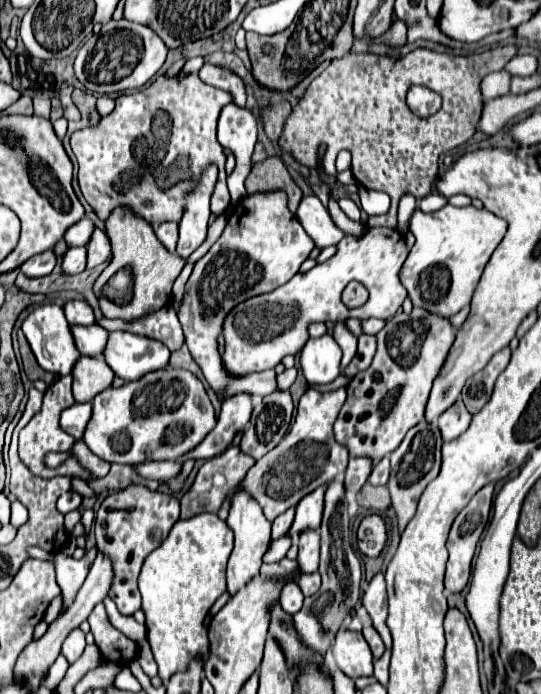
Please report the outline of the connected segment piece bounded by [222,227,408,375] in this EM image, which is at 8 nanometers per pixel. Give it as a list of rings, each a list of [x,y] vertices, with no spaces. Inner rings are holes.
[[[372,227],[372,229],[364,231],[360,237],[354,237],[354,235],[344,237],[338,243],[338,253],[332,259],[328,259],[326,263],[316,265],[308,273],[296,273],[286,285],[278,287],[272,293],[258,295],[258,297],[244,301],[242,305],[236,305],[224,321],[226,349],[224,349],[222,359],[224,359],[226,369],[234,375],[274,369],[286,355],[296,355],[306,345],[308,325],[316,323],[316,321],[326,323],[326,321],[342,321],[348,317],[358,317],[358,319],[370,319],[370,317],[388,319],[388,317],[392,317],[402,307],[402,303],[406,299],[406,289],[402,287],[402,283],[398,279],[398,271],[400,271],[406,255],[408,255],[408,247],[406,247],[400,231],[388,229],[388,227]],[[350,281],[360,281],[370,293],[368,301],[360,309],[350,309],[342,303],[342,291]]]

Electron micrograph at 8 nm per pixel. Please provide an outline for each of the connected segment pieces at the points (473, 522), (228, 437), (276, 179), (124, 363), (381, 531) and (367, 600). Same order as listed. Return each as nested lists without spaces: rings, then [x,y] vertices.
[[[494,483],[486,485],[480,493],[476,493],[472,497],[472,501],[458,513],[452,529],[450,529],[450,539],[446,543],[448,547],[448,565],[446,565],[446,579],[444,579],[444,585],[446,585],[446,591],[448,593],[460,593],[464,591],[464,587],[468,585],[470,581],[470,573],[472,573],[472,559],[474,559],[474,553],[476,553],[476,547],[478,547],[478,541],[482,537],[482,531],[488,523],[488,515],[490,515],[490,507],[492,507],[492,497],[494,497]]]
[[[240,393],[234,397],[226,397],[222,401],[222,411],[218,415],[216,427],[208,433],[202,445],[198,445],[198,449],[192,449],[186,457],[180,457],[180,461],[190,459],[190,457],[192,459],[216,457],[216,453],[222,453],[234,441],[236,433],[244,429],[250,415],[252,415],[252,395]]]
[[[270,157],[270,159],[254,165],[250,175],[246,177],[246,191],[248,191],[248,195],[264,193],[264,191],[286,191],[288,209],[292,213],[296,211],[296,207],[302,199],[302,191],[292,181],[292,177],[286,171],[280,157]]]
[[[126,331],[110,333],[106,345],[106,363],[124,381],[138,381],[142,375],[168,367],[170,351],[154,339],[138,337]]]
[[[368,515],[358,527],[358,549],[366,557],[378,557],[386,545],[386,521],[380,515]]]
[[[378,573],[378,575],[368,583],[366,593],[362,595],[362,603],[364,603],[366,611],[370,613],[374,627],[376,627],[378,633],[382,635],[382,639],[384,639],[384,643],[386,643],[386,649],[392,647],[390,629],[388,629],[388,625],[386,625],[386,619],[388,619],[388,591],[386,591],[386,581],[384,581],[384,575],[382,575],[382,573]]]

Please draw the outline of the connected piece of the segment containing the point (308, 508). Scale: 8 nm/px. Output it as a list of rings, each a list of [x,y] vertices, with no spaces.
[[[322,485],[322,487],[314,489],[314,493],[310,493],[310,497],[304,497],[296,505],[296,519],[294,519],[294,525],[292,525],[288,535],[296,537],[302,529],[308,529],[308,527],[310,529],[318,529],[320,527],[326,489],[328,489],[328,485]]]

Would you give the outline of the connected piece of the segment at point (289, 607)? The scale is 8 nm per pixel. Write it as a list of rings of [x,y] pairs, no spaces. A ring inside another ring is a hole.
[[[288,583],[280,595],[280,607],[288,615],[294,615],[294,613],[298,613],[298,609],[302,609],[302,603],[304,603],[304,595],[302,595],[300,587],[296,583]]]

